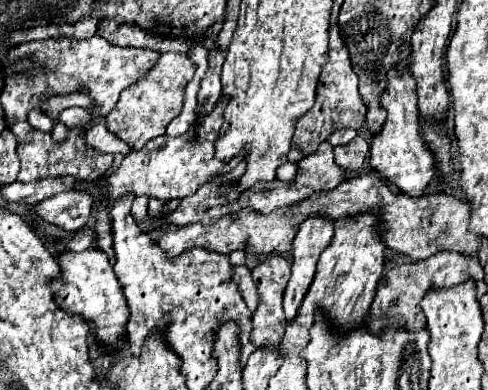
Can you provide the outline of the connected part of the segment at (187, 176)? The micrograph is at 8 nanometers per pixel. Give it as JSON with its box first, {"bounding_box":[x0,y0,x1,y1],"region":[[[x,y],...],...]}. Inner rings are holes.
{"bounding_box":[106,99,240,201],"region":[[[220,99],[218,107],[214,107],[210,115],[198,117],[184,135],[176,139],[162,135],[146,143],[146,147],[142,147],[140,151],[132,151],[128,157],[124,157],[122,165],[112,175],[106,177],[108,201],[116,201],[124,195],[134,195],[134,197],[146,195],[146,197],[156,197],[162,201],[182,199],[182,197],[194,195],[198,187],[208,183],[208,179],[214,173],[232,171],[240,163],[240,157],[236,157],[230,163],[222,163],[220,159],[214,157],[214,139],[218,139],[218,131],[224,121],[222,119],[224,105],[226,105],[226,99]]]}

